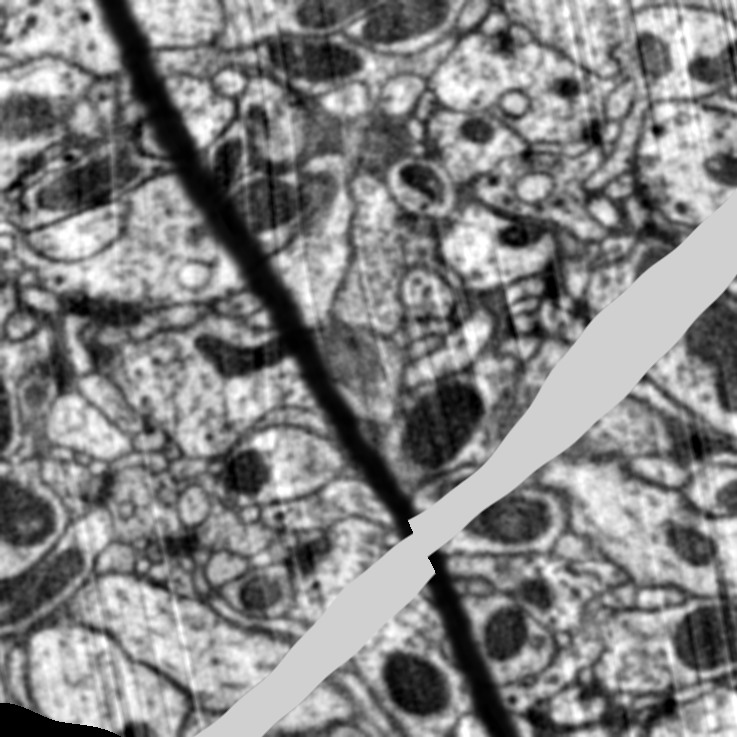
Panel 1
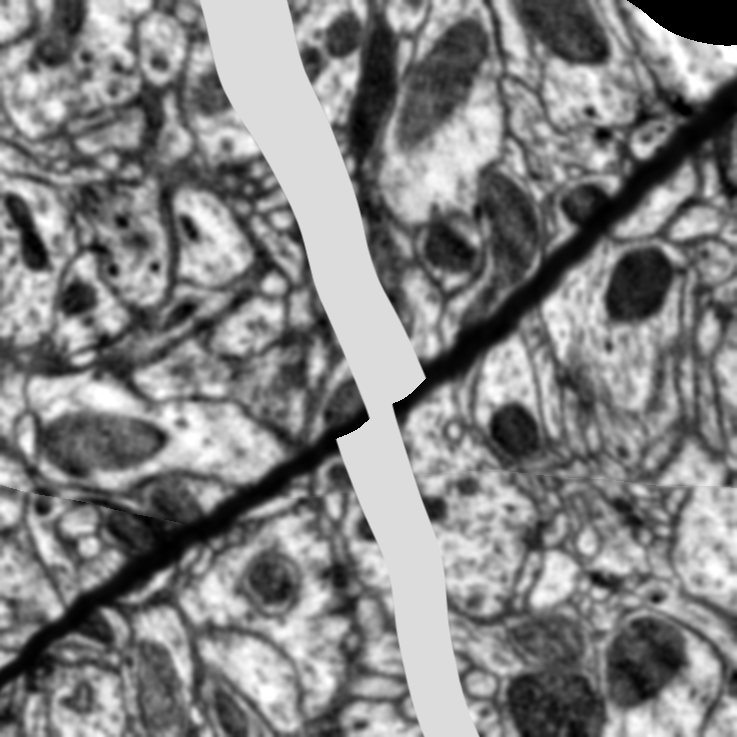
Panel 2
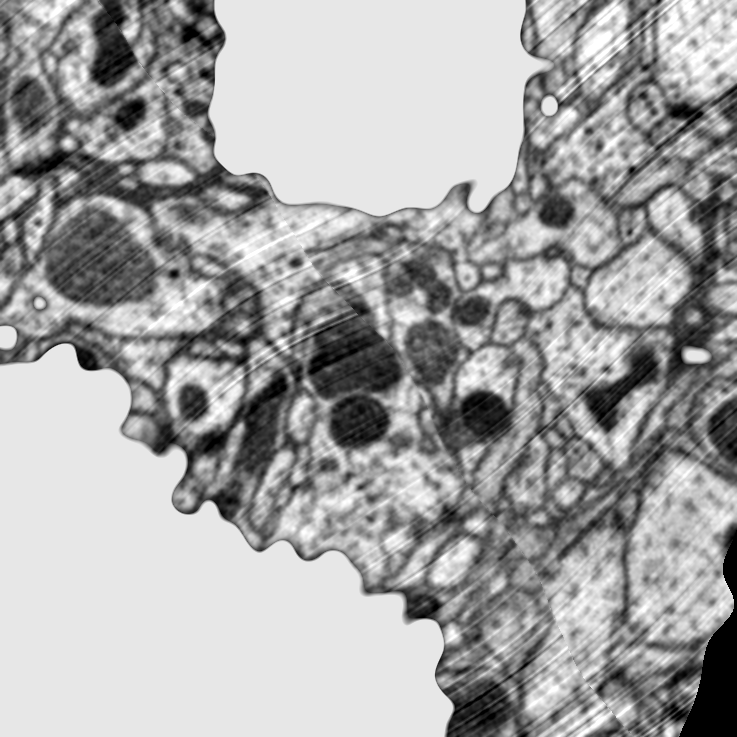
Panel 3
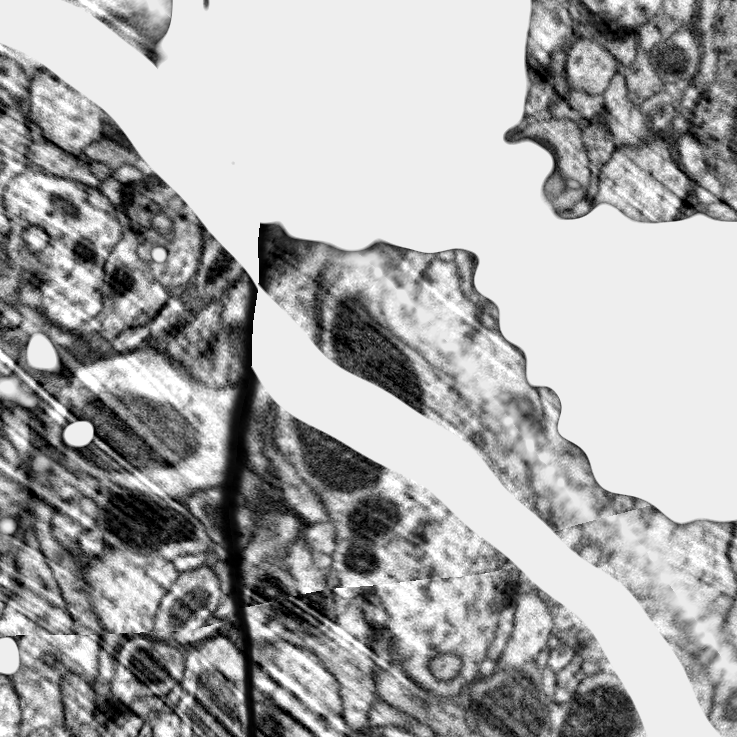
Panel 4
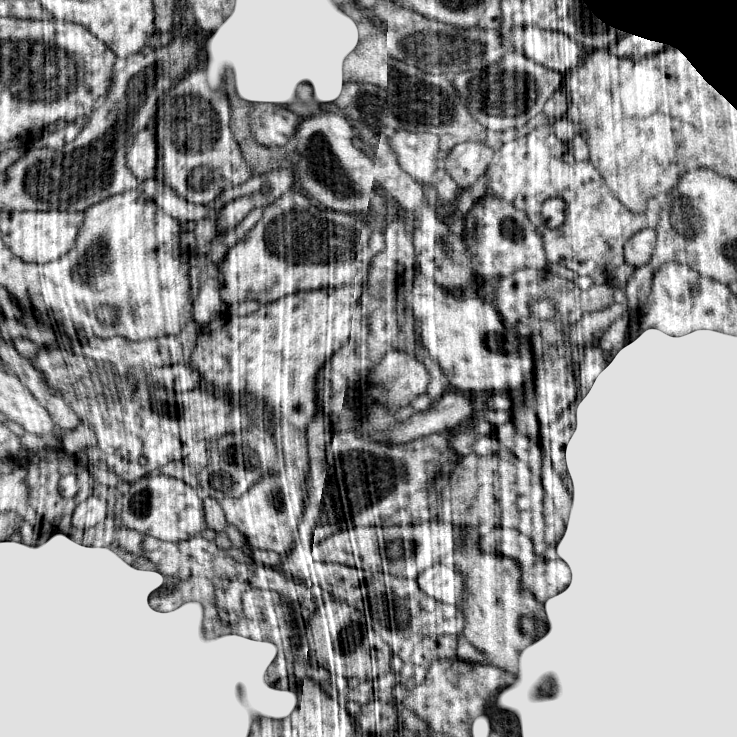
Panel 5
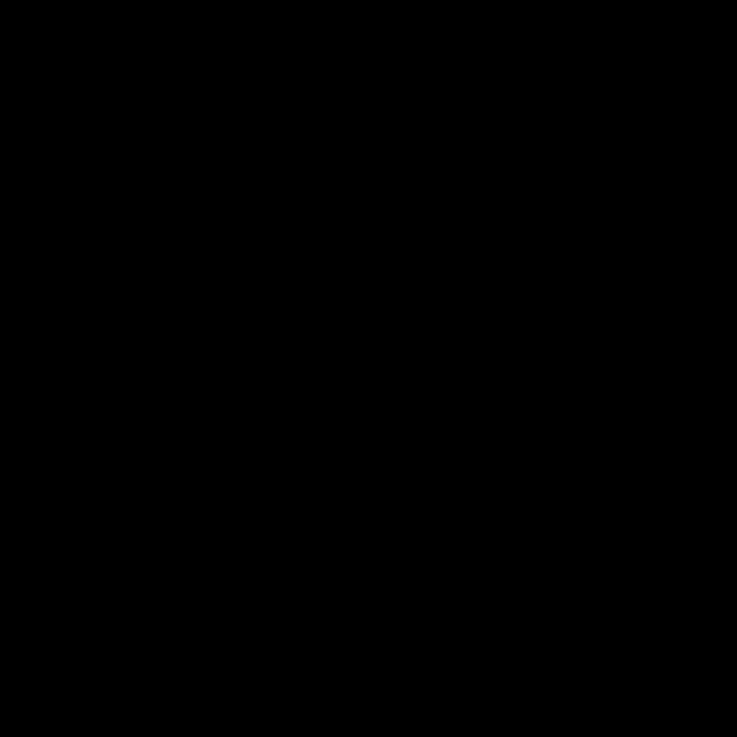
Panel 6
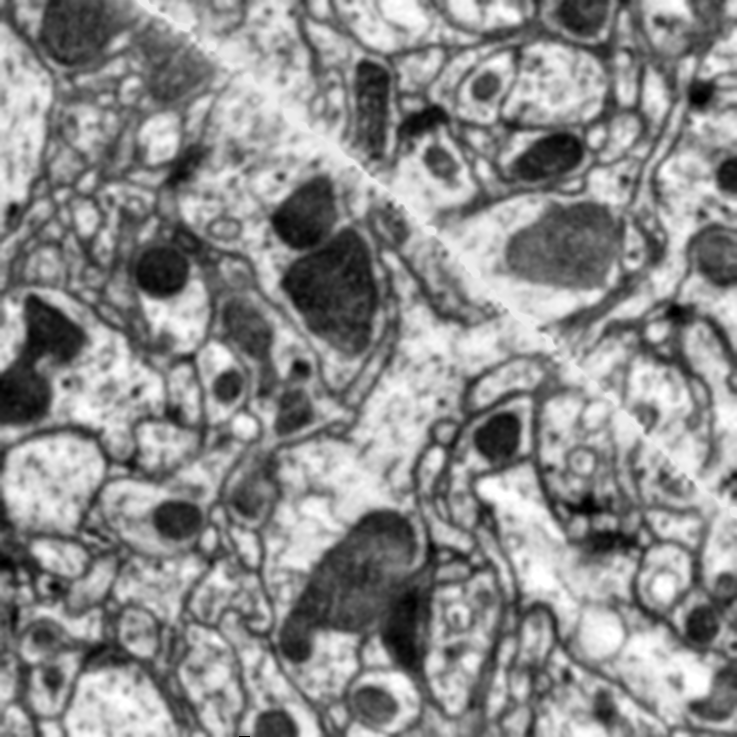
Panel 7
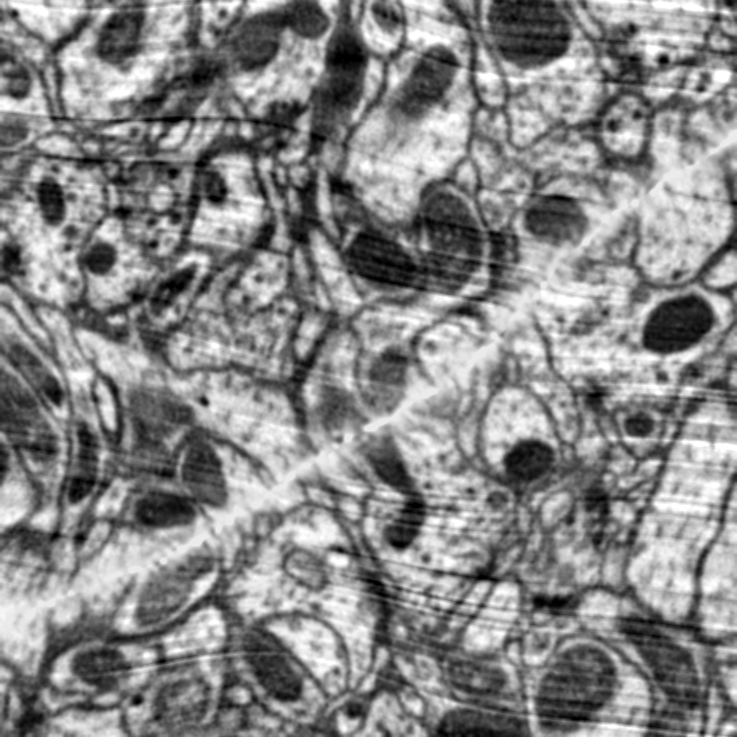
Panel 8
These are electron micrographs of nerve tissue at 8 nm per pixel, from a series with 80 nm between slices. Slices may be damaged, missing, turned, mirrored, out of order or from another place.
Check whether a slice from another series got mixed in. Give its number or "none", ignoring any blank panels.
none

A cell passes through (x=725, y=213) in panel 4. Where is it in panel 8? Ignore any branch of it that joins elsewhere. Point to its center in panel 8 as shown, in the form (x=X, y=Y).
(x=731, y=267)

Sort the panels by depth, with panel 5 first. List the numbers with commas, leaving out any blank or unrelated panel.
5, 1, 8, 2, 4, 7, 3

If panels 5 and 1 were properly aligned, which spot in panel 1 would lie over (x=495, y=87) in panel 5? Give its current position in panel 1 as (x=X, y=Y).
(x=398, y=18)

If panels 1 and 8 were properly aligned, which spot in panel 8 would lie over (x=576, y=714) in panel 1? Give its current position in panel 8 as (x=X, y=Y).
(x=636, y=133)

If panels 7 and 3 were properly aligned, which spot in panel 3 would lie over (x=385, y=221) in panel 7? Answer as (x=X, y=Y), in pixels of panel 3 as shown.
(x=287, y=385)

